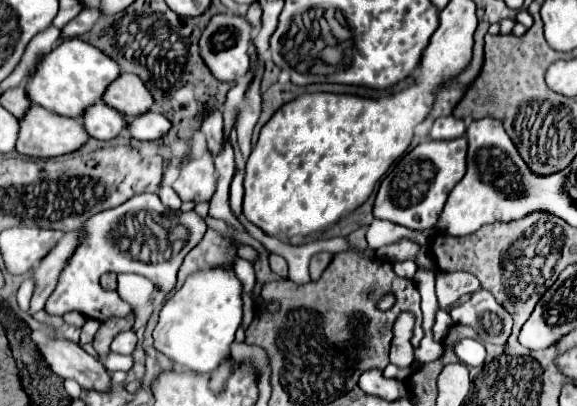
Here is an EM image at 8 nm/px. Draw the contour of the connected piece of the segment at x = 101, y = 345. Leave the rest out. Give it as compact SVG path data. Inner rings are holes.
M131 310L123 318L107 318L101 322L101 326L95 334L95 340L93 340L93 348L99 352L99 358L103 358L109 352L109 344L113 342L115 334L119 334L123 330L131 330L133 320L135 320L135 312Z

